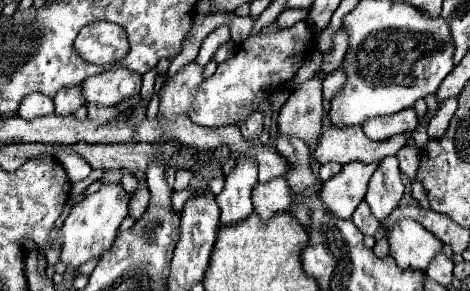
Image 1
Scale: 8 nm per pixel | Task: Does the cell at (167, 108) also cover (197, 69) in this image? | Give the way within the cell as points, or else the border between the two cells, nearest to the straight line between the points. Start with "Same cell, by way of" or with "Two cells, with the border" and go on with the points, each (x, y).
Same cell, by way of (168, 99), (177, 84)

